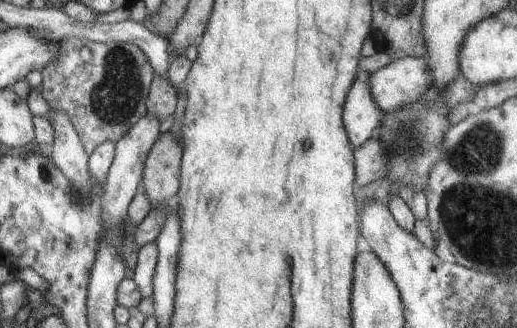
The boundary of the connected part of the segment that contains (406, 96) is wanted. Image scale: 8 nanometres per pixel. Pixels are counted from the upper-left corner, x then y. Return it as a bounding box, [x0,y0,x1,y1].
[368,56,431,113]

